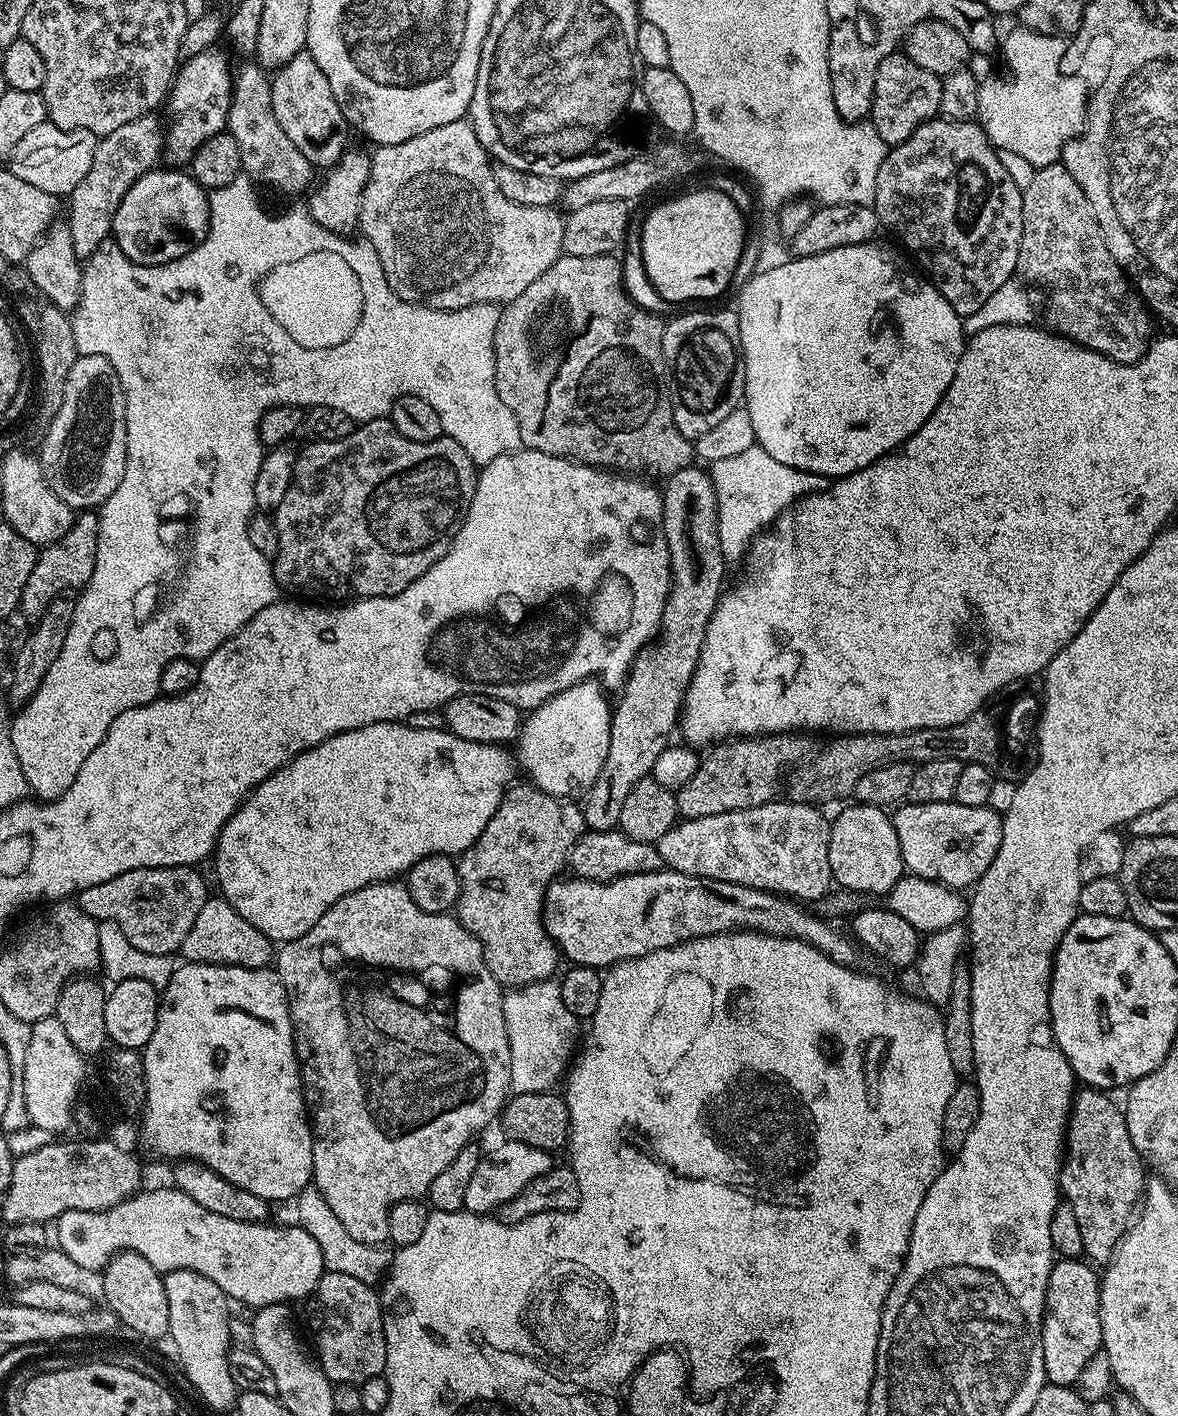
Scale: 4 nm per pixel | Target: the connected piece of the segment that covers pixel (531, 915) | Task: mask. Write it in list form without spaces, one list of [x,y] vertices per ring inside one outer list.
[[[531,782],[513,783],[505,792],[498,810],[486,822],[486,830],[459,857],[460,896],[456,900],[454,915],[460,925],[478,942],[484,951],[490,974],[505,989],[524,988],[553,975],[556,963],[562,957],[556,943],[544,928],[544,895],[552,881],[561,875],[568,864],[568,855],[574,842],[583,836],[584,813],[579,803],[568,798],[551,796]]]

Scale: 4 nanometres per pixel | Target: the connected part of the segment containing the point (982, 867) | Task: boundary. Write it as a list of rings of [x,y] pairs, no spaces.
[[[904,802],[891,813],[891,818],[894,830],[898,834],[898,846],[902,846],[905,869],[911,875],[921,876],[924,880],[939,880],[946,887],[957,890],[971,889],[976,881],[982,878],[982,874],[986,874],[1002,842],[1004,816],[989,806],[962,806],[955,802]]]

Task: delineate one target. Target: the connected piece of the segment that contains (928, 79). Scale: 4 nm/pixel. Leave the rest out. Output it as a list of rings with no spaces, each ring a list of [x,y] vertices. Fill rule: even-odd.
[[[893,54],[882,59],[876,71],[870,122],[878,130],[884,144],[901,144],[914,134],[916,127],[939,113],[941,102],[941,77],[930,74],[930,70],[922,70],[922,66],[910,62],[906,55]]]

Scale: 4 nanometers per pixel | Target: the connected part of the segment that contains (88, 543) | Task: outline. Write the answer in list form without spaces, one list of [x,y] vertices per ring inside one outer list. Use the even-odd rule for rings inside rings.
[[[84,510],[77,515],[72,528],[56,544],[49,544],[39,549],[34,570],[30,570],[30,578],[26,578],[26,586],[22,586],[22,598],[19,611],[25,612],[29,618],[41,616],[50,606],[50,602],[61,599],[71,588],[83,589],[90,582],[96,565],[98,554],[99,515],[92,510]]]

